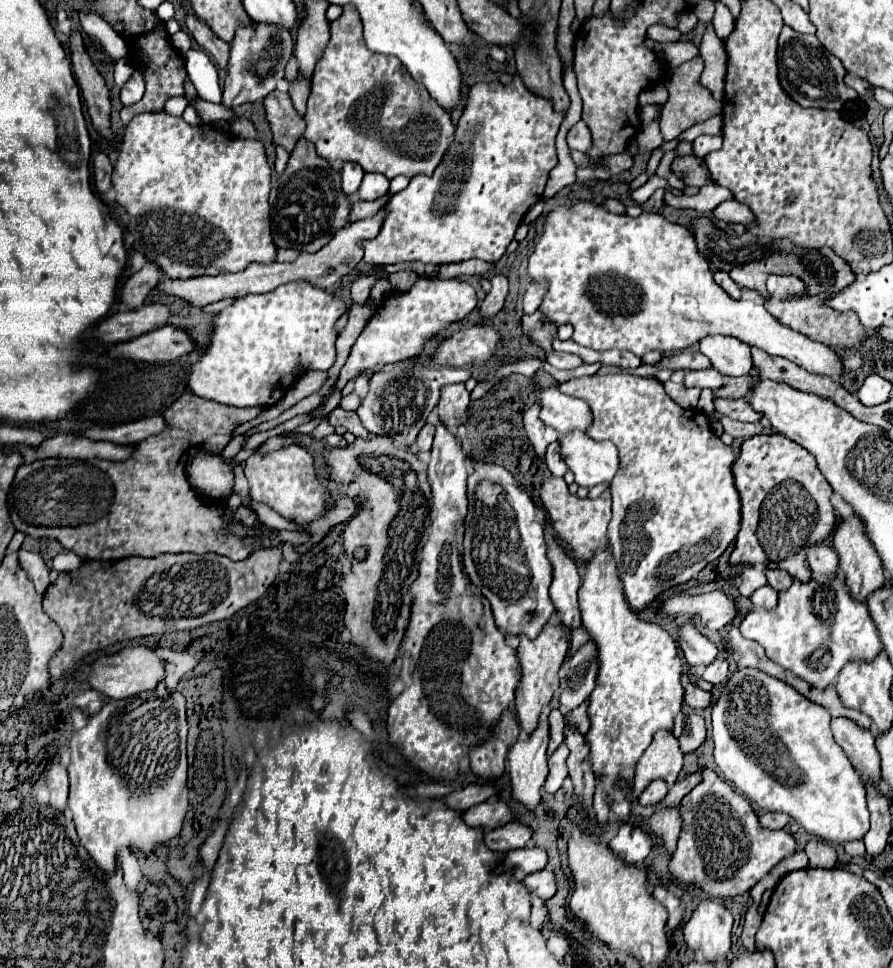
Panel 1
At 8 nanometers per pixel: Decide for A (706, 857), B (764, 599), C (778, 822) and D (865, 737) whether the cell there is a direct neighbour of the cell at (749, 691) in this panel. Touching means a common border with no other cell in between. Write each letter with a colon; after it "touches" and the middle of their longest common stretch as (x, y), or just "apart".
A: touches (740, 793)
B: apart
C: touches (778, 812)
D: touches (845, 753)

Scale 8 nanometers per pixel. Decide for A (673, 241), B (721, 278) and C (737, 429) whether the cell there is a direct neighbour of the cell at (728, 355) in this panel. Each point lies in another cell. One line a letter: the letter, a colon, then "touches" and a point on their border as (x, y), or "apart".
A: touches (726, 334)
B: apart
C: apart

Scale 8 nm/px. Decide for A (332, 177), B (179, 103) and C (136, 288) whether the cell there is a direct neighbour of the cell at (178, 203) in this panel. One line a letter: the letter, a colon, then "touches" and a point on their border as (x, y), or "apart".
A: touches (270, 218)
B: touches (172, 114)
C: touches (158, 265)

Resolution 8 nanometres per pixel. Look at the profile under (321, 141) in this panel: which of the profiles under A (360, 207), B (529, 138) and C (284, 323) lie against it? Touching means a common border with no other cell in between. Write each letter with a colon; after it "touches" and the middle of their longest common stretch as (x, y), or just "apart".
A: apart
B: touches (441, 159)
C: apart

